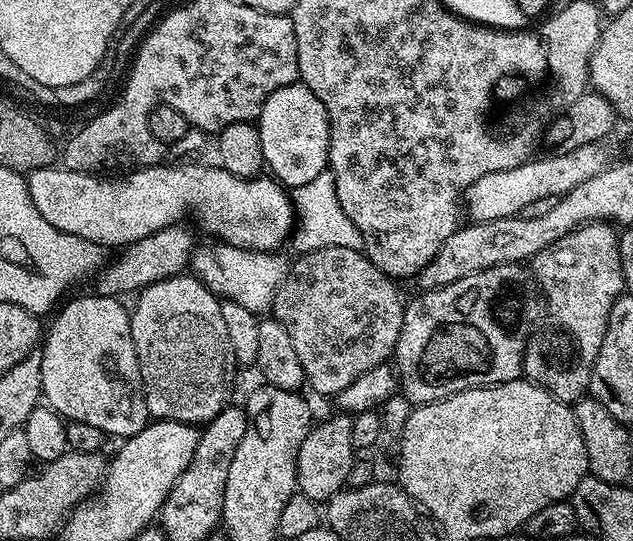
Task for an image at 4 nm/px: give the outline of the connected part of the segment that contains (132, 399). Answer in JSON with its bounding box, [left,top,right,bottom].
[40,293,150,436]

